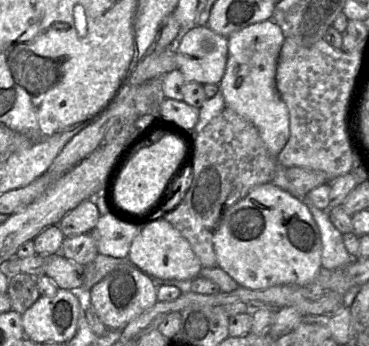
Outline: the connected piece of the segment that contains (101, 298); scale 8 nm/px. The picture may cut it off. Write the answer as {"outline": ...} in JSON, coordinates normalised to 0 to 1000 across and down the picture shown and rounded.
{"outline":[[[322,769],[244,835],[244,879],[295,954],[333,951],[425,873],[417,806],[371,772]]]}

